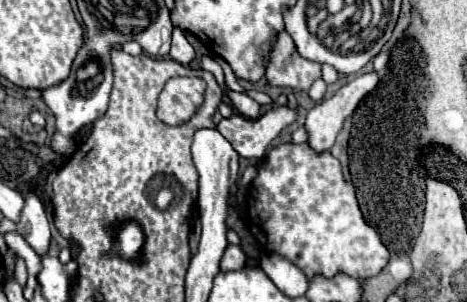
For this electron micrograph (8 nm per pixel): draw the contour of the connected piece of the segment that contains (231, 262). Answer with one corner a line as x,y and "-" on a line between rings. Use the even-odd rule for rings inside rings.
228,245
222,255
220,269
222,271
236,271
236,269
242,269
244,263
246,263
246,255
242,253
242,249
236,245

